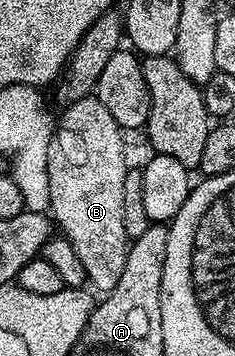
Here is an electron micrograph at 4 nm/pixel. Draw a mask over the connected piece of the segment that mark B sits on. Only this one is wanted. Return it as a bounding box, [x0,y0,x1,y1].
[47,94,130,294]

